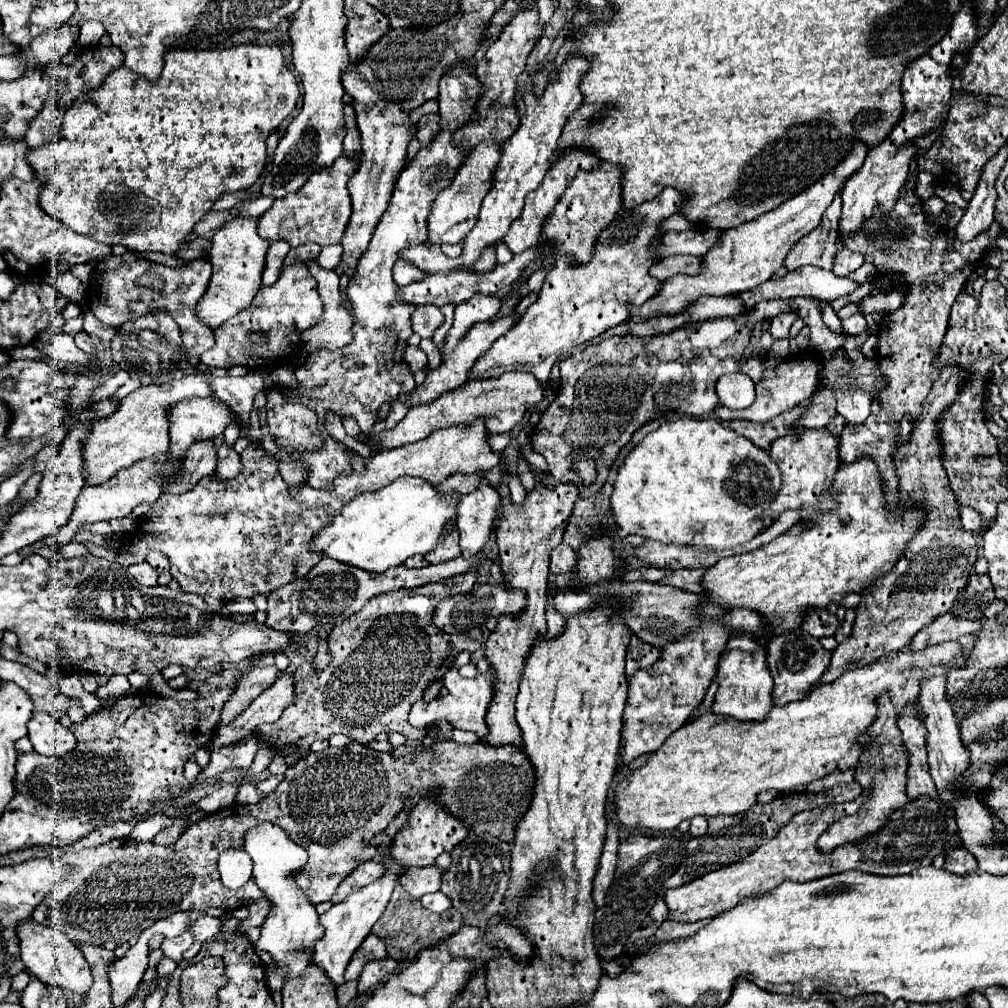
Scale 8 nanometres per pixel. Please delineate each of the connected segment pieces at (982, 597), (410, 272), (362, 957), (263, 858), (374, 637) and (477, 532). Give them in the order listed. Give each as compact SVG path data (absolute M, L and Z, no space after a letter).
M974 574L970 576L970 582L964 590L960 590L954 614L958 618L968 618L968 620L980 620L982 610L994 600L994 592L990 588L990 580L986 574Z
M396 260L394 268L392 268L392 276L398 286L404 286L404 284L412 284L416 280L422 280L424 272L406 260Z
M370 934L370 936L364 940L364 944L356 950L356 956L352 958L350 964L352 964L356 970L362 970L368 962L380 960L380 958L386 958L386 956L388 956L388 954L386 954L384 942L382 942L378 936Z
M264 822L256 828L250 828L244 834L244 850L250 854L254 862L254 882L270 900L272 910L262 924L262 936L254 944L258 950L266 950L278 964L278 970L270 970L266 976L266 984L272 992L282 990L282 984L289 978L302 976L311 959L312 944L324 934L324 928L318 924L318 912L312 900L298 888L296 876L304 868L308 854L290 836L276 824Z
M474 566L468 572L448 578L444 582L434 582L412 590L396 590L368 600L362 610L358 610L356 614L352 614L350 618L346 618L344 622L332 628L328 638L332 664L322 672L314 672L312 662L300 664L294 674L294 680L298 684L298 694L294 704L282 712L280 720L276 720L274 724L260 724L260 728L256 728L254 734L270 742L274 748L282 748L286 744L294 744L298 748L310 748L312 742L328 740L328 736L332 734L346 734L350 736L350 740L360 744L368 744L380 732L404 734L410 730L414 738L422 738L424 732L408 724L408 708L422 698L428 682L442 678L452 668L456 656L456 652L450 650L448 646L448 634L432 626L432 614L438 600L472 590L472 584L476 584L476 576L478 576L478 568Z
M488 480L480 482L480 488L464 496L464 500L456 506L456 528L460 534L460 550L462 558L470 558L478 554L478 550L488 544L492 524L498 518L500 510L500 494L488 484Z

